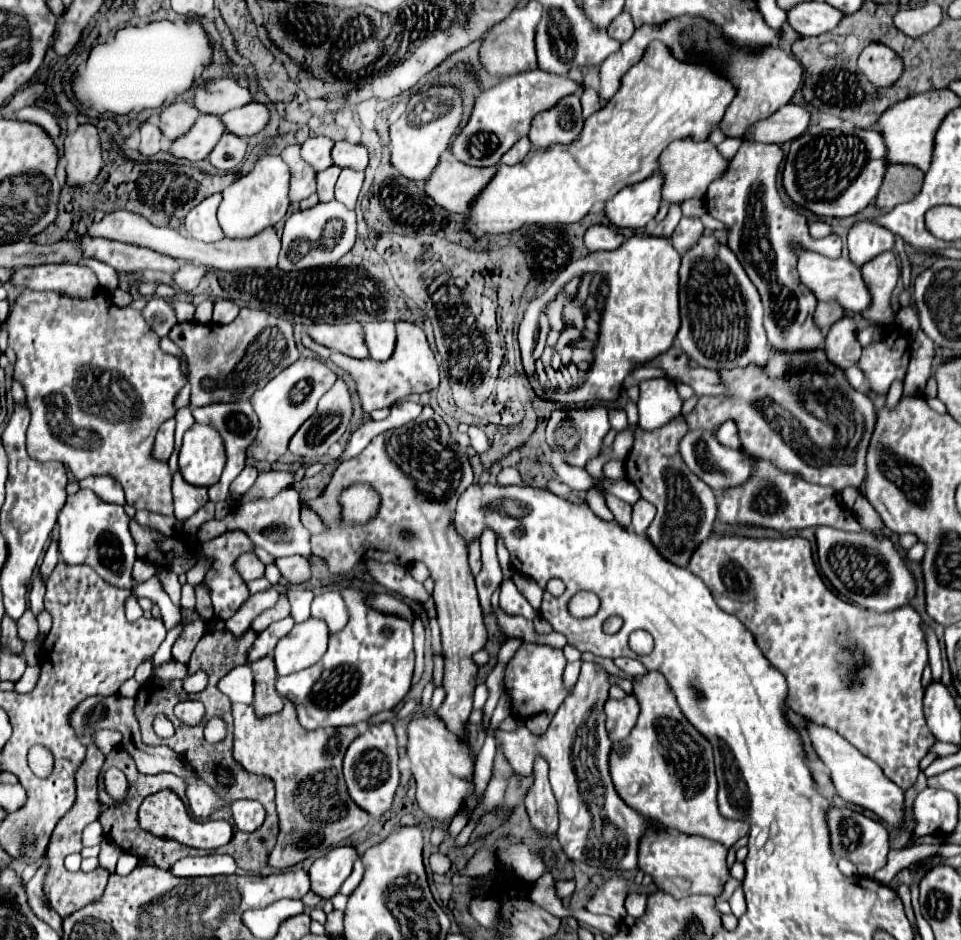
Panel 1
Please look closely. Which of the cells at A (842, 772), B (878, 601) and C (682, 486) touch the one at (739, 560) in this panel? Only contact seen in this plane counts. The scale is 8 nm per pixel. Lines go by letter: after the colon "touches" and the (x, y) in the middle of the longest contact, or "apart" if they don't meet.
A: touches (860, 752)
B: touches (864, 607)
C: touches (696, 547)

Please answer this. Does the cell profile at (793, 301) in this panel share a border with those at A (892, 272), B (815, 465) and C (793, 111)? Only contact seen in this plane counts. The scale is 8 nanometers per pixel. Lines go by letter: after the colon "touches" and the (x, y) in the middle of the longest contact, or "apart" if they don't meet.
A: apart
B: touches (795, 350)
C: touches (763, 142)

